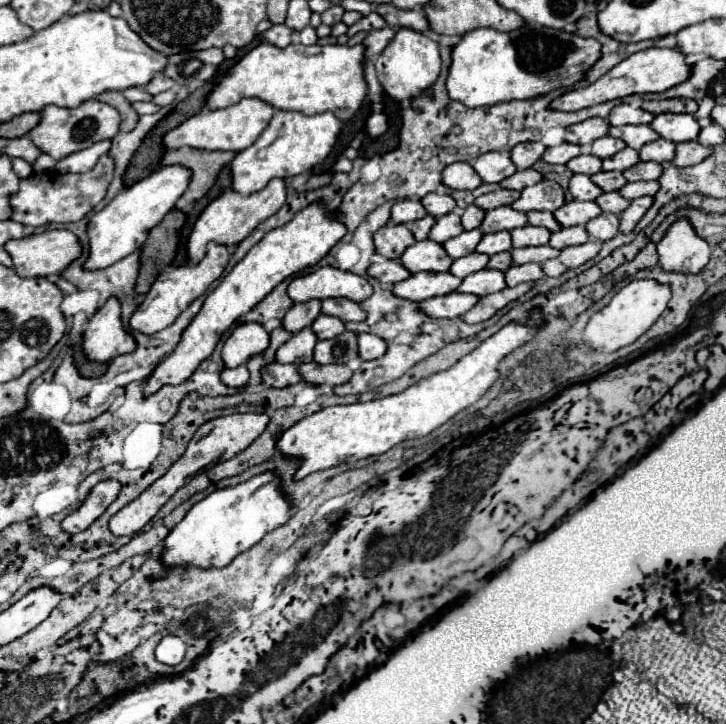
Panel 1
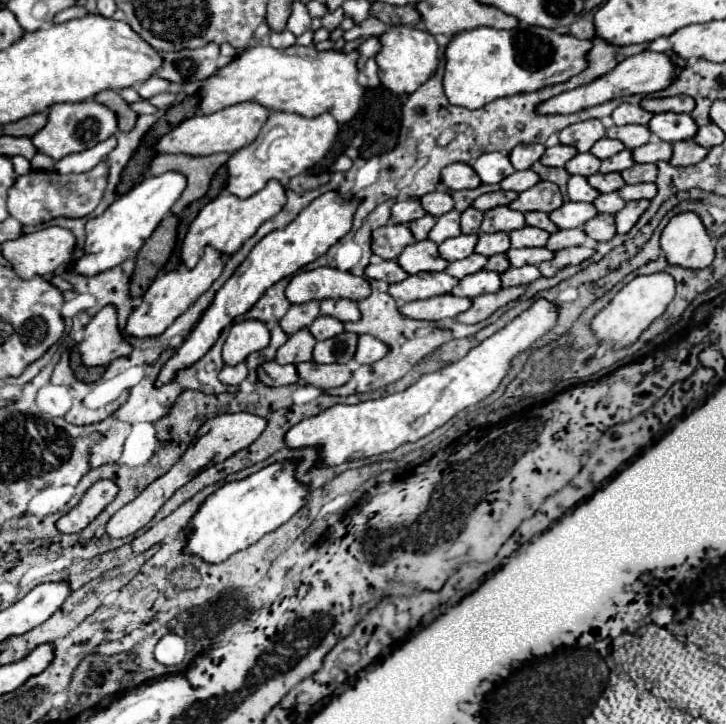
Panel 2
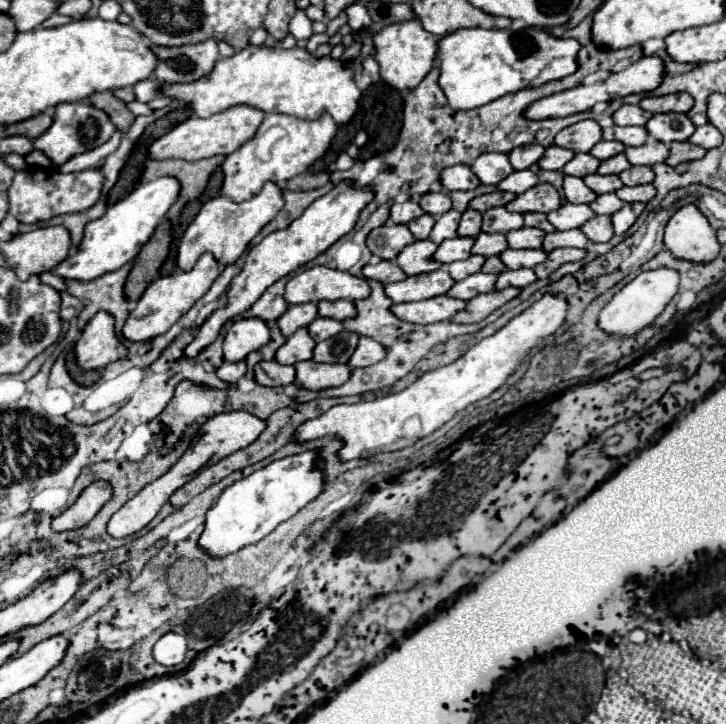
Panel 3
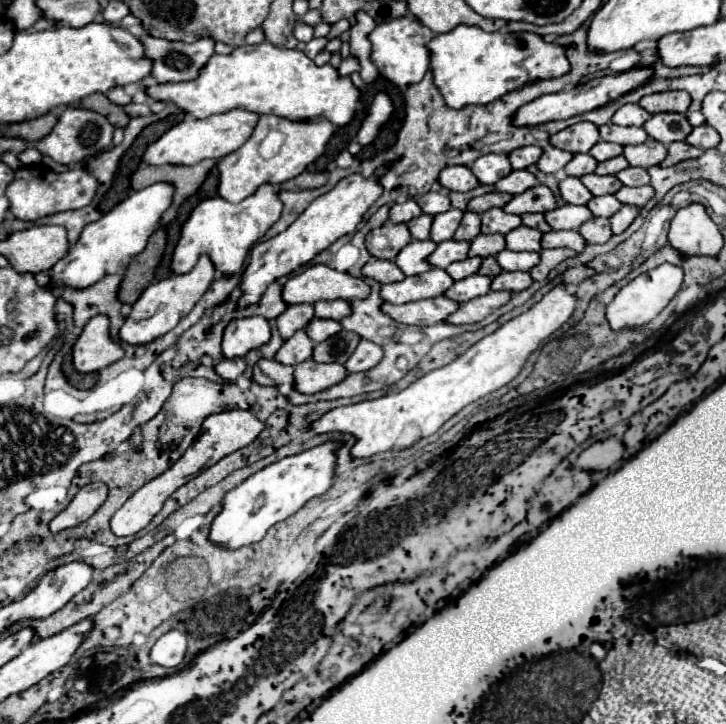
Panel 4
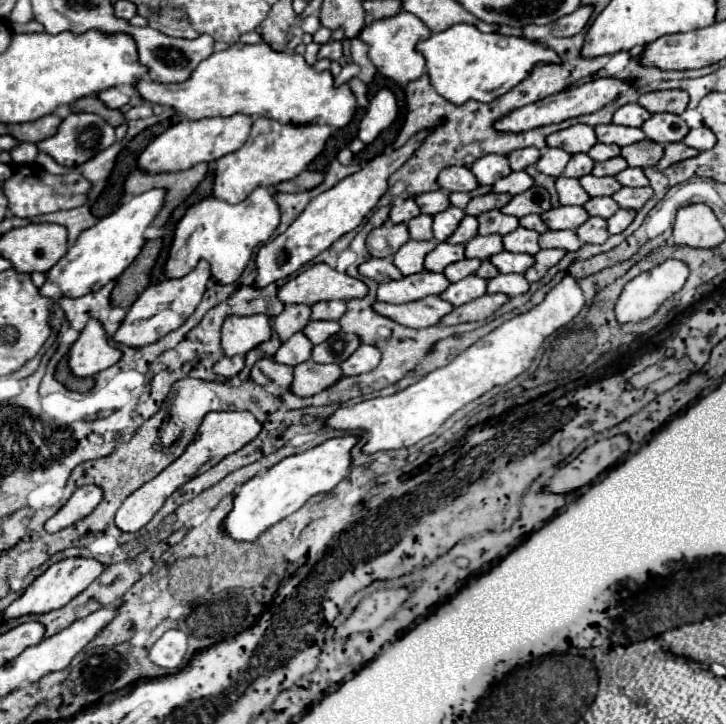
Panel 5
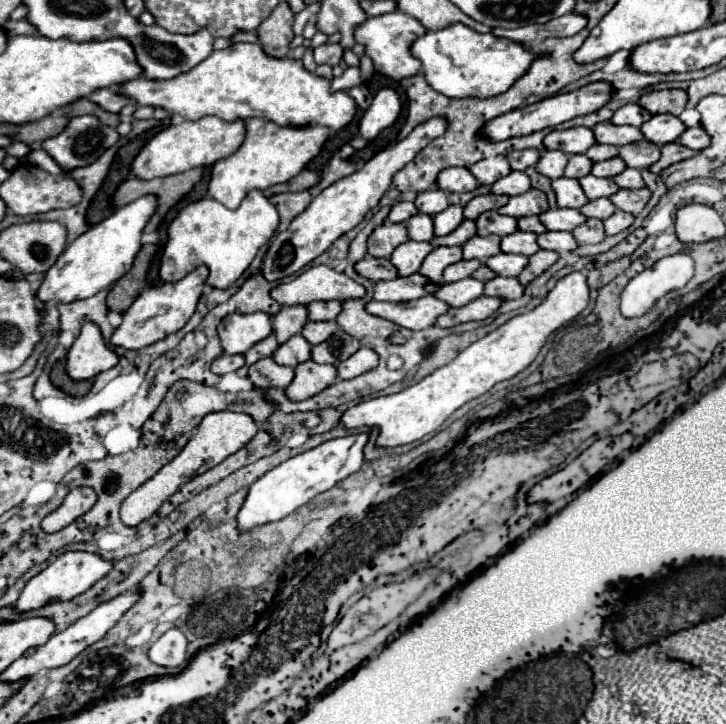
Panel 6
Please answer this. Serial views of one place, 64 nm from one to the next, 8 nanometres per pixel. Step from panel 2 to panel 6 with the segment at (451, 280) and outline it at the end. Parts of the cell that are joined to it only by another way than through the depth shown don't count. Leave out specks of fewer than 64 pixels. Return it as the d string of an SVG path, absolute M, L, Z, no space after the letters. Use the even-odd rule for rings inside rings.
M412 274L406 278L394 278L394 280L380 280L374 288L374 300L384 302L410 302L416 298L422 298L426 294L434 294L438 286L430 284L422 274Z

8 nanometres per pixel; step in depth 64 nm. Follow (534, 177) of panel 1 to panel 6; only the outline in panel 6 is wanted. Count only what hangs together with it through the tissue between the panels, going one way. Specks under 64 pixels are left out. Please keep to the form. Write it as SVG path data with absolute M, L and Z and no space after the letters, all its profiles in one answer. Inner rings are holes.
M510 172L508 176L504 176L492 184L494 194L516 196L516 194L522 194L528 190L530 190L530 178L526 176L526 172Z

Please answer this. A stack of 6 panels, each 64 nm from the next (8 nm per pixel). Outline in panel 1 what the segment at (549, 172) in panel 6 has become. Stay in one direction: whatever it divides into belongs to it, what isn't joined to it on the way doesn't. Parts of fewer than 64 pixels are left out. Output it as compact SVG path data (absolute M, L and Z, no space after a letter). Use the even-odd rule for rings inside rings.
M560 144L560 146L554 146L554 148L546 148L546 152L542 154L542 160L548 162L548 164L566 164L568 160L572 160L574 156L580 156L582 150L580 146L576 144Z

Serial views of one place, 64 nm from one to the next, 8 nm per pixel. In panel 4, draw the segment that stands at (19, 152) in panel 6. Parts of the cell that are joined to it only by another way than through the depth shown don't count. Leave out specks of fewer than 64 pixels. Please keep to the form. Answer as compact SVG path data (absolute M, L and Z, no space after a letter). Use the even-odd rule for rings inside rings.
M30 144L24 152L18 154L18 160L20 160L24 166L28 166L28 164L36 164L36 162L40 162L40 160L42 160L42 154Z

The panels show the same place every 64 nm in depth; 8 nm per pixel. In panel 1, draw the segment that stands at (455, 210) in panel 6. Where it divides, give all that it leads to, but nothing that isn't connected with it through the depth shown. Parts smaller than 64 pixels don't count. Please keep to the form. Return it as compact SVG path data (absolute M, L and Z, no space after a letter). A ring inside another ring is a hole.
M450 212L450 214L440 216L440 218L436 220L436 224L432 226L428 238L430 238L430 240L436 240L438 244L442 244L442 242L446 242L446 240L450 240L450 238L462 234L462 232L464 232L464 228L462 228L462 224L460 224L460 216L454 214L454 212Z

